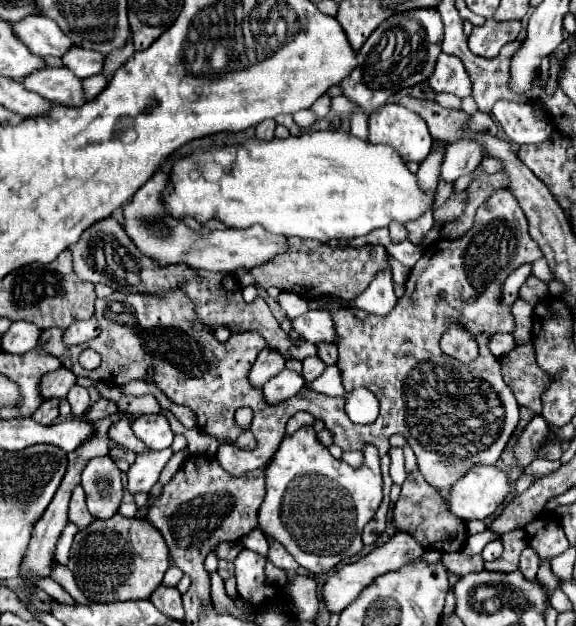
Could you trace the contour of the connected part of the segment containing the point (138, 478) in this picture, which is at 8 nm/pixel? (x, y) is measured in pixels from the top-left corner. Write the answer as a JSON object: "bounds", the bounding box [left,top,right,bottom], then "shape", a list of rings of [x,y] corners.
{"bounds":[127,450,173,496],"shape":[[[159,450],[159,452],[145,452],[145,454],[137,454],[135,464],[129,468],[127,472],[127,490],[131,492],[131,496],[135,494],[149,494],[151,488],[157,484],[159,474],[163,470],[163,466],[167,464],[167,460],[171,458],[173,450]]]}

